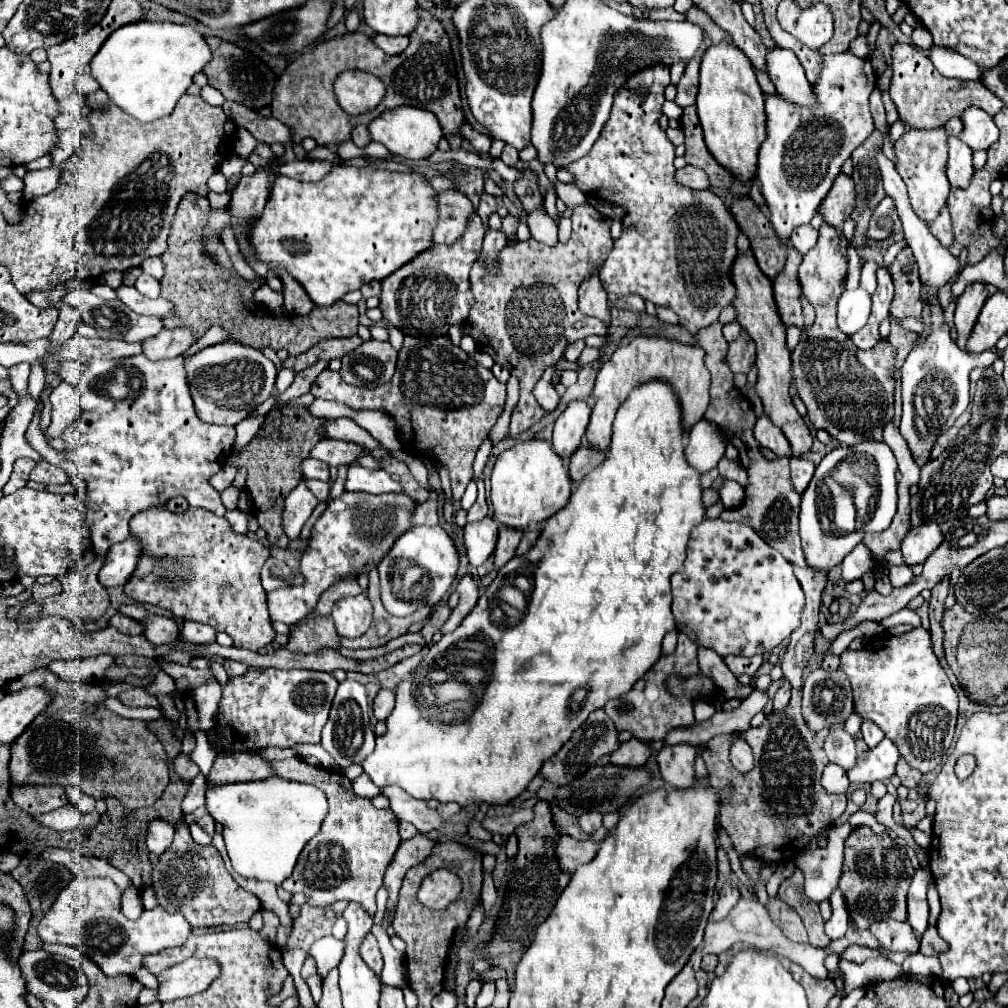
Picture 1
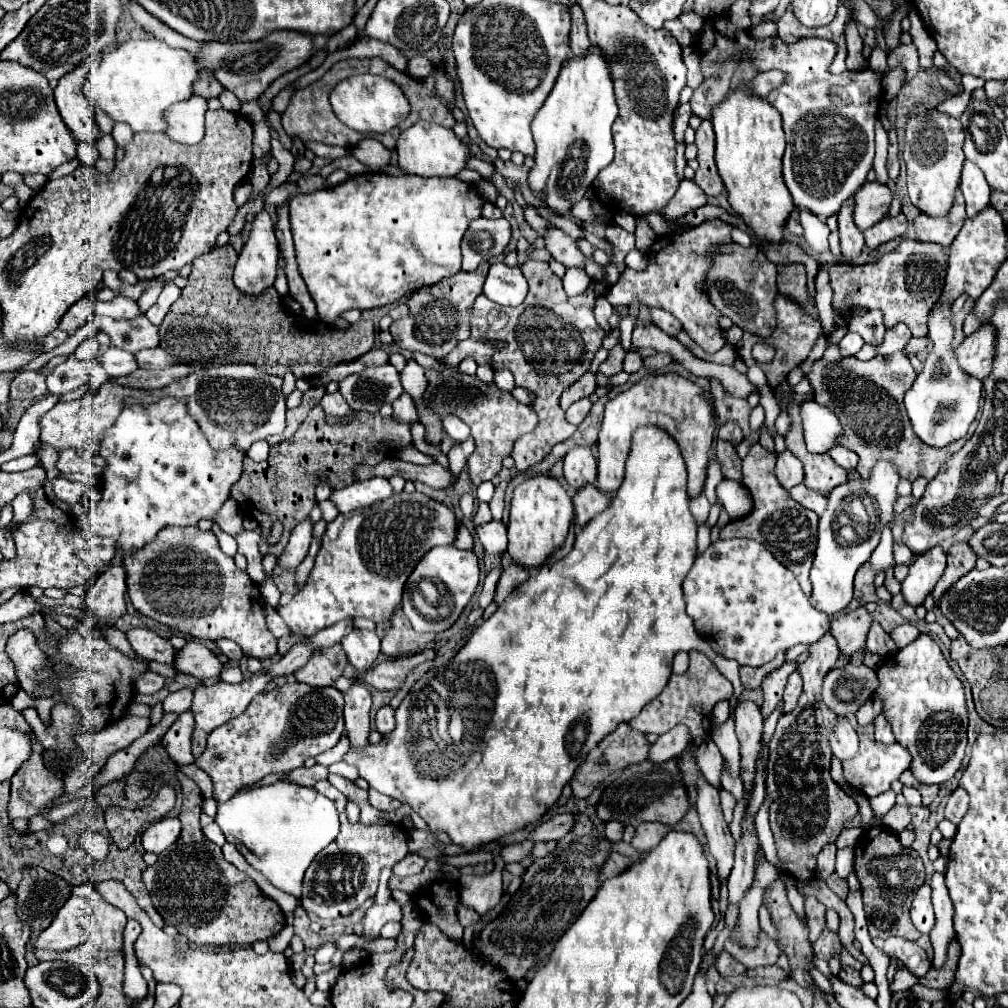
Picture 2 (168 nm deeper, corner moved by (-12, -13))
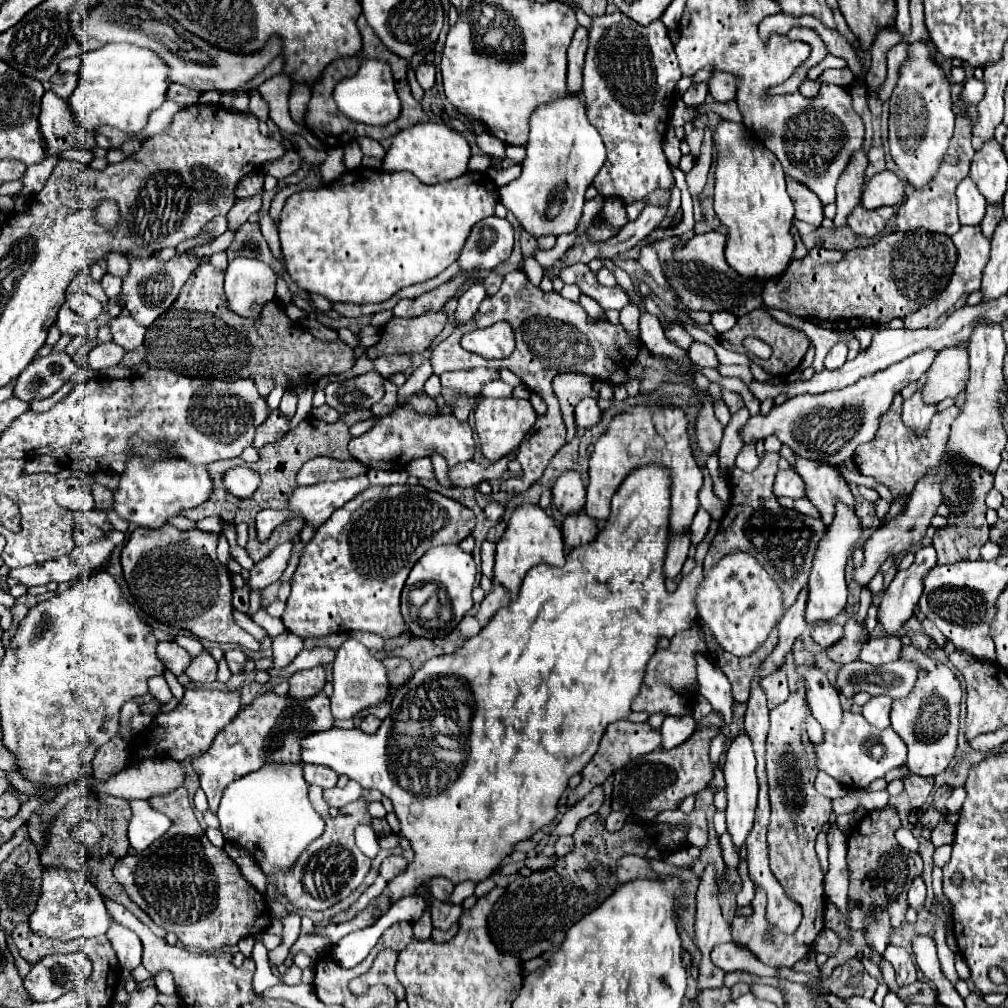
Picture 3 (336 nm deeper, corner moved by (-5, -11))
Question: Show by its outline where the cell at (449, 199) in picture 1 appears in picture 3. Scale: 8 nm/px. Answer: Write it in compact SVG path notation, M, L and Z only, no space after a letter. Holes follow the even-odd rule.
M490 216L478 222L458 258L462 270L494 270L508 260L514 246L514 230L506 218Z

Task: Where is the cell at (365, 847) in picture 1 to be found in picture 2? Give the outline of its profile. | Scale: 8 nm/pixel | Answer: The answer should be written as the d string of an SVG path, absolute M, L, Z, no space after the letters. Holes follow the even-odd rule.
M327 780L317 782L315 790L335 802L339 810L339 818L341 818L341 832L337 840L333 840L329 848L317 854L317 860L313 860L313 864L307 868L307 876L303 880L301 906L323 920L335 920L335 918L343 918L351 914L365 900L375 896L381 870L393 868L409 852L407 830L399 824L369 824L369 826L363 822L351 824L345 814L345 806L347 806L345 794L341 794Z

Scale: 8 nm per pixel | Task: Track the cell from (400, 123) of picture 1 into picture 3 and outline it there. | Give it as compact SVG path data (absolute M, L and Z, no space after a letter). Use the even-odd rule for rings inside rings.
M426 122L426 124L416 124L406 130L400 130L394 136L392 146L384 156L382 168L386 172L406 170L406 172L412 172L414 176L418 176L424 184L438 184L438 182L454 180L454 178L460 178L462 174L466 174L468 160L470 160L470 146L460 132L448 128L442 122L440 124Z

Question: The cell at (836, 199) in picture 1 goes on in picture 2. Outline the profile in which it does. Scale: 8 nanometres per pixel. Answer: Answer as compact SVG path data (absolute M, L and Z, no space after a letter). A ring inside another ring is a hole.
M865 182L855 192L855 212L853 222L857 222L859 230L867 230L875 226L889 210L891 190L879 182Z

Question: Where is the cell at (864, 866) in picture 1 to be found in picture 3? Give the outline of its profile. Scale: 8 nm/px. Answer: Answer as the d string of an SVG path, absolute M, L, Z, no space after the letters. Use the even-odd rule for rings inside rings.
M886 804L880 810L868 812L848 836L848 928L862 930L868 920L870 904L878 904L892 918L892 926L900 930L906 924L904 912L908 908L906 894L910 882L922 874L922 858L918 852L910 852L900 846L894 838L896 830L902 826L896 810Z

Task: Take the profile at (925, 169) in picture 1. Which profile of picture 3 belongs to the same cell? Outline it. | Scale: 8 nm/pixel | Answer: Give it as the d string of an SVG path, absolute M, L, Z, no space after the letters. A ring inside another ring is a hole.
M912 42L908 46L908 56L900 66L900 78L888 104L890 156L904 172L904 178L914 188L922 188L930 182L930 178L934 178L954 130L950 80L942 66L932 58L930 46L926 42Z

